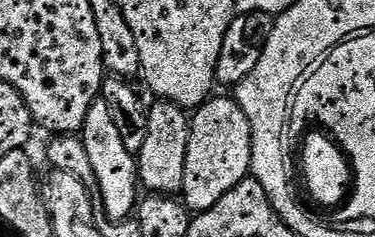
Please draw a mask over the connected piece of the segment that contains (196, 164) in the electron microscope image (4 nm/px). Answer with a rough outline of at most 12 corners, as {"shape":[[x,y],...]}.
{"shape":[[217,97],[189,122],[180,197],[195,214],[250,173],[250,124]]}

